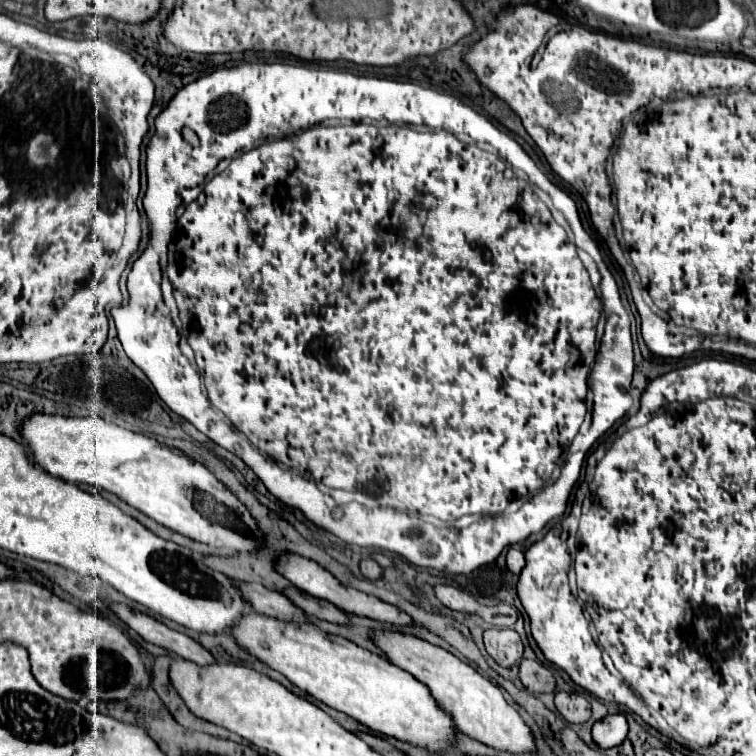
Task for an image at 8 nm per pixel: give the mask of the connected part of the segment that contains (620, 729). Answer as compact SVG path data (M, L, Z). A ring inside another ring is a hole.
M607 715L593 725L593 741L603 749L617 747L627 739L627 731L629 725L623 715Z

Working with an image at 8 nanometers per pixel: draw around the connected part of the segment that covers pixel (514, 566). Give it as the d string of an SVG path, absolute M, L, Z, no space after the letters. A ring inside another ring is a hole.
M509 549L509 551L507 551L507 567L509 567L513 573L521 573L521 569L525 567L525 555L523 555L523 551L519 551L519 549Z

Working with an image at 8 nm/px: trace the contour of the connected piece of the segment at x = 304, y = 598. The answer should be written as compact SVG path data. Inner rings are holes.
M287 589L285 595L287 595L297 607L301 607L307 615L311 615L311 617L317 617L317 619L329 621L329 623L337 623L337 625L349 625L347 613L345 613L343 609L335 607L335 605L329 603L329 601L311 597L311 595L301 593L301 591L297 591L297 589Z

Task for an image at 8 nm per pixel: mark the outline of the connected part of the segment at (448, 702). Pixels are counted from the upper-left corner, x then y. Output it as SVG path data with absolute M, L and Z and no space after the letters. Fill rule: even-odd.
M375 633L373 641L387 653L387 659L397 667L411 673L417 681L425 683L431 689L431 695L445 705L445 711L451 713L457 729L471 739L477 739L497 751L505 751L511 755L537 755L537 743L523 721L519 711L505 701L503 691L493 685L487 677L483 677L475 667L463 663L453 653L435 647L419 637L403 635L403 633Z

